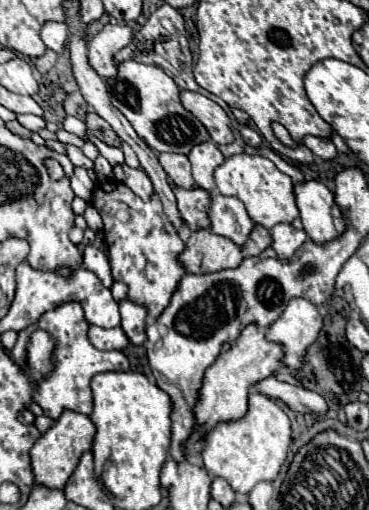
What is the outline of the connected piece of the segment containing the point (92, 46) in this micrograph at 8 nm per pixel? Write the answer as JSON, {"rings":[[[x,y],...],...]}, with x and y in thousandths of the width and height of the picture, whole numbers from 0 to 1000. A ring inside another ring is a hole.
{"rings":[[[285,49],[279,61],[268,61],[247,84],[241,84],[241,112],[247,112],[247,131],[268,151],[295,155],[312,151],[317,131],[306,124],[306,108],[333,96],[339,88],[355,84],[355,57],[339,49]]]}

